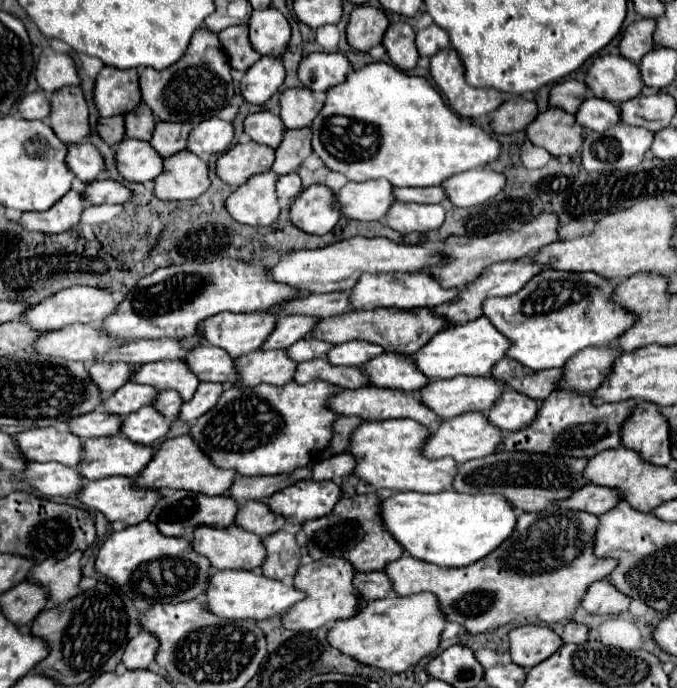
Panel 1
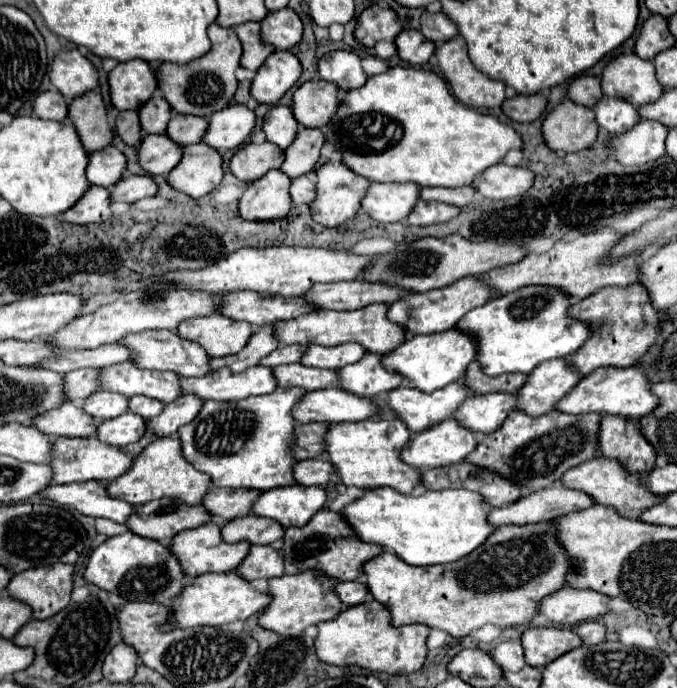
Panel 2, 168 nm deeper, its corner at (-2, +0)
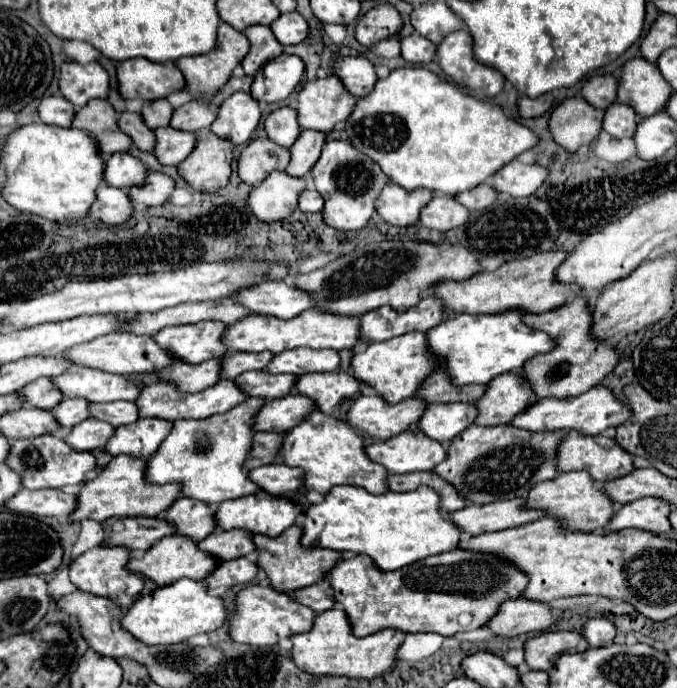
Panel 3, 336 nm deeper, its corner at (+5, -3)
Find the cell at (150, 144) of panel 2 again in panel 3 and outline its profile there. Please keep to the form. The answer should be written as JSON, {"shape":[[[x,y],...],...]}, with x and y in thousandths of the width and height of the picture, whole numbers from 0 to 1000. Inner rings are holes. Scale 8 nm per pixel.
{"shape":[[[257,185],[230,188],[230,217],[227,225],[239,240],[266,240],[287,217],[292,193],[263,190]]]}

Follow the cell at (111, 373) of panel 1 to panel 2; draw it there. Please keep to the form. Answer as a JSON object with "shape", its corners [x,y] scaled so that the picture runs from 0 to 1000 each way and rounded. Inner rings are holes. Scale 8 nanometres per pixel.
{"shape":[[[123,535],[96,544],[96,561],[99,561],[99,578],[102,581],[120,581],[131,578],[137,570],[149,564],[146,555],[149,538],[146,535]]]}

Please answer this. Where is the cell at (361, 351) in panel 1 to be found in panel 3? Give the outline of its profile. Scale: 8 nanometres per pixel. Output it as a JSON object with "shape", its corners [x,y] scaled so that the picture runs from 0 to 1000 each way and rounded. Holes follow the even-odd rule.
{"shape":[[[452,504],[428,507],[419,513],[411,513],[396,528],[396,542],[431,542],[431,545],[449,545],[449,542],[479,542],[479,539],[496,539],[502,531],[502,519],[496,510],[461,510]]]}

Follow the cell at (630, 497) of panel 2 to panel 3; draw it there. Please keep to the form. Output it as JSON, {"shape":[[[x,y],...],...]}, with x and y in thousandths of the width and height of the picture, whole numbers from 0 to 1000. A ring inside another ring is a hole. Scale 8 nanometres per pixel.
{"shape":[[[845,685],[824,690],[824,696],[812,696],[804,702],[795,702],[786,708],[786,714],[777,722],[777,737],[783,740],[798,740],[815,751],[821,751],[836,769],[842,772],[863,772],[863,775],[880,775],[898,763],[898,754],[904,754],[907,737],[904,728],[886,714],[886,705],[863,685]]]}

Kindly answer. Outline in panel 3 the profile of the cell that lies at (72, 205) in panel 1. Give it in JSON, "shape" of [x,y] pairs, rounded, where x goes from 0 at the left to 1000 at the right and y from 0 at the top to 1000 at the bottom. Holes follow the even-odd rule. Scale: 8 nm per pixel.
{"shape":[[[151,269],[142,286],[142,298],[136,298],[133,313],[145,315],[151,324],[160,327],[180,327],[186,324],[198,310],[195,289],[186,278],[162,269]]]}

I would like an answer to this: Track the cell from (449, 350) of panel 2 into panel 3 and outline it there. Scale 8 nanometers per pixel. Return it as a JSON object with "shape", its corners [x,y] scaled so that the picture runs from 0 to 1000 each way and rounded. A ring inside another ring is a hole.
{"shape":[[[600,484],[564,499],[549,499],[538,510],[520,516],[517,536],[526,554],[547,560],[573,586],[588,586],[609,577],[614,563],[620,563],[620,551],[641,542],[638,522],[632,522],[632,510],[626,510],[626,484]]]}

